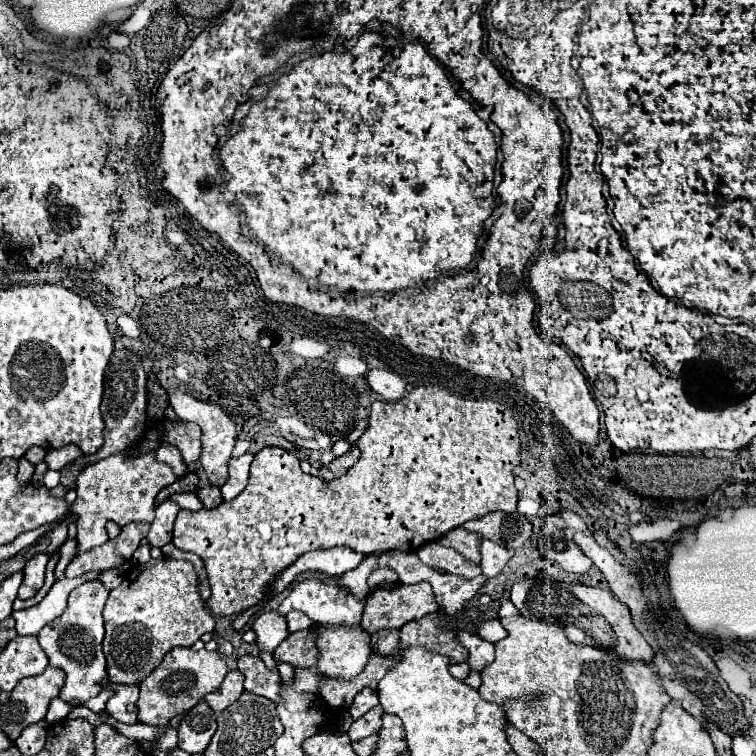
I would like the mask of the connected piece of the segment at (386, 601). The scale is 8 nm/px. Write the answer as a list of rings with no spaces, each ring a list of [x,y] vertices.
[[[428,581],[400,585],[394,589],[378,589],[368,595],[362,627],[368,633],[374,633],[376,629],[402,627],[408,621],[422,619],[424,615],[436,611],[438,603]]]

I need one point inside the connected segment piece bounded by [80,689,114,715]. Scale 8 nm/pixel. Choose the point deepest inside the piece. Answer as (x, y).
(97, 704)

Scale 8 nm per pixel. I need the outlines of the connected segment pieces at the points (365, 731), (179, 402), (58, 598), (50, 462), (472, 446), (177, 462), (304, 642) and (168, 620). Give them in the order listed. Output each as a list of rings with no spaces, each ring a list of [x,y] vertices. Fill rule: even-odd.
[[[376,705],[376,707],[372,707],[364,717],[356,719],[356,721],[350,725],[350,729],[348,729],[350,741],[358,741],[358,739],[364,739],[364,737],[376,733],[376,731],[382,727],[382,715],[384,715],[382,707]]]
[[[168,389],[168,397],[170,397],[170,405],[172,405],[174,413],[182,421],[192,421],[202,429],[202,457],[200,457],[202,469],[204,469],[210,485],[222,487],[228,481],[228,461],[232,459],[232,451],[236,445],[236,423],[234,423],[234,419],[230,417],[230,413],[226,413],[226,409],[220,403],[200,401],[182,389]]]
[[[89,571],[72,579],[64,577],[53,584],[44,601],[40,601],[36,607],[13,610],[11,616],[15,619],[17,634],[37,636],[45,625],[62,615],[67,607],[68,595],[73,589],[85,581],[98,580],[101,573]]]
[[[68,445],[68,447],[62,447],[62,449],[48,449],[44,461],[46,461],[46,465],[48,465],[50,469],[60,471],[64,465],[72,463],[72,461],[78,459],[80,455],[82,455],[82,453],[76,449],[76,445]]]
[[[414,387],[408,397],[402,397],[400,401],[376,401],[372,405],[370,411],[370,425],[366,429],[366,433],[358,439],[358,447],[362,451],[360,455],[360,463],[356,463],[352,469],[348,469],[346,475],[334,479],[334,481],[322,481],[314,475],[306,475],[300,469],[300,461],[278,447],[264,447],[262,451],[256,453],[254,461],[252,461],[252,469],[250,469],[250,483],[248,487],[232,501],[222,503],[214,509],[202,509],[196,513],[190,513],[186,509],[182,509],[176,517],[174,523],[174,539],[172,543],[182,549],[182,551],[192,551],[198,557],[202,557],[202,561],[206,563],[206,571],[208,571],[208,583],[212,587],[212,597],[208,599],[208,607],[214,615],[234,615],[234,613],[242,613],[248,607],[258,605],[268,591],[268,585],[274,581],[276,573],[284,571],[284,567],[292,565],[292,561],[296,561],[296,557],[300,557],[306,551],[312,549],[330,549],[330,547],[350,547],[356,553],[362,555],[374,555],[374,553],[386,553],[386,551],[418,551],[424,543],[430,541],[438,541],[444,533],[448,533],[450,529],[460,527],[462,523],[466,523],[468,519],[476,519],[480,515],[486,515],[490,511],[504,511],[504,513],[514,513],[516,511],[516,503],[518,503],[518,493],[514,487],[514,469],[522,463],[520,459],[520,435],[518,435],[518,423],[512,415],[510,409],[506,409],[504,405],[496,403],[496,401],[468,401],[456,395],[450,395],[446,389],[442,387]]]
[[[162,443],[160,447],[158,447],[158,451],[156,451],[156,455],[158,455],[158,459],[160,461],[164,461],[164,463],[168,463],[176,473],[178,473],[178,477],[182,477],[190,467],[182,461],[182,457],[180,457],[180,451],[174,447],[174,445],[166,445],[166,443]]]
[[[310,629],[292,633],[286,641],[278,645],[274,655],[280,661],[288,661],[292,667],[312,667],[316,665],[316,657],[318,657],[316,639]]]
[[[150,559],[146,565],[134,565],[130,573],[126,573],[120,587],[110,591],[108,603],[104,607],[106,621],[106,637],[104,637],[104,655],[110,683],[122,685],[140,685],[164,659],[164,655],[180,645],[192,647],[204,633],[214,631],[214,615],[206,609],[206,603],[200,597],[200,581],[194,565],[184,559]]]

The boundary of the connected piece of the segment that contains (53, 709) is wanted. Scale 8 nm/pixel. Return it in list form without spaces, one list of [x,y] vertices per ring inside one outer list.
[[[54,699],[50,703],[50,709],[48,709],[48,715],[46,715],[46,721],[52,723],[52,721],[64,721],[70,713],[72,713],[74,705],[62,701],[62,699]]]

